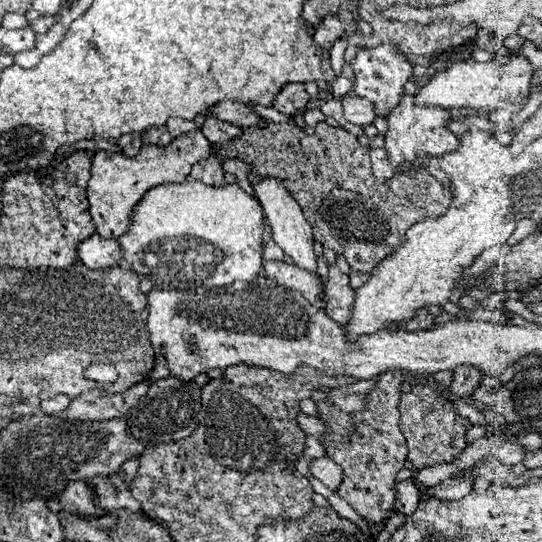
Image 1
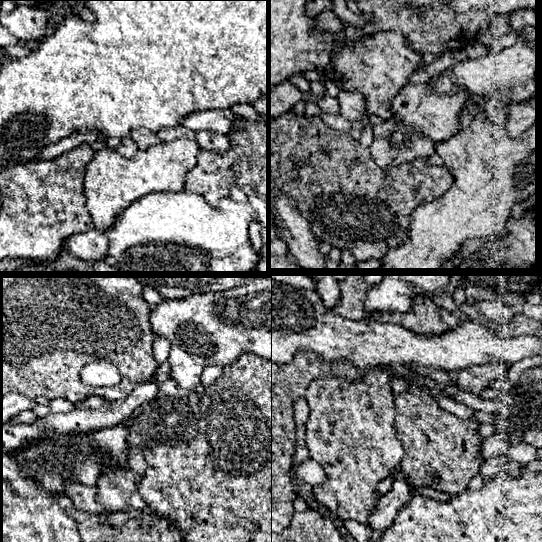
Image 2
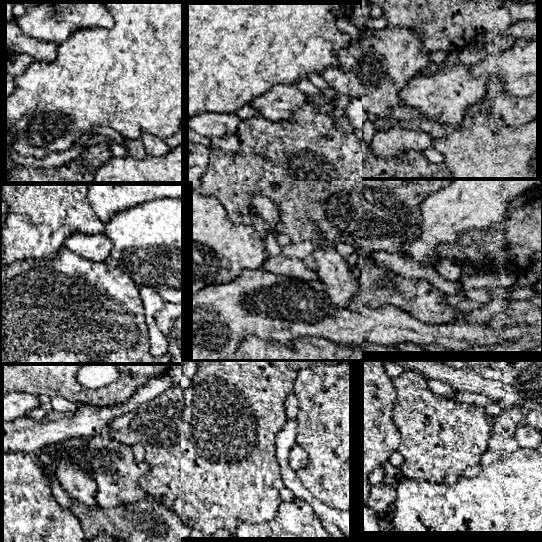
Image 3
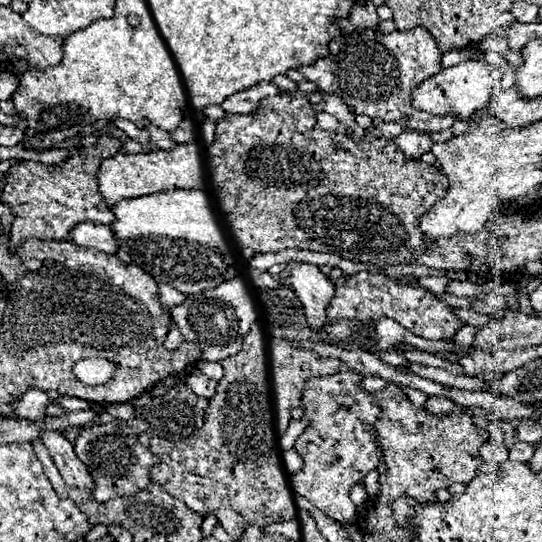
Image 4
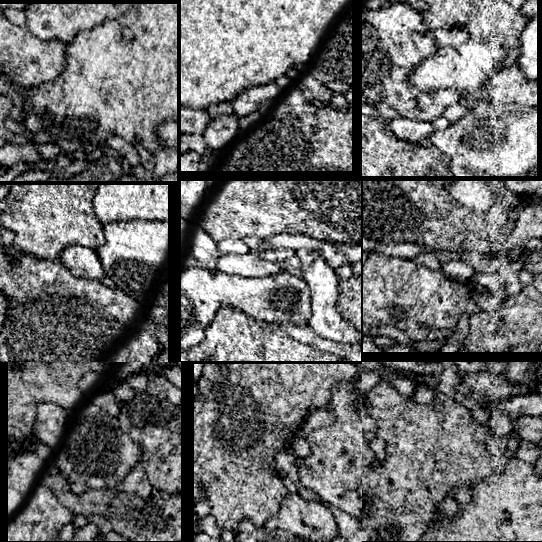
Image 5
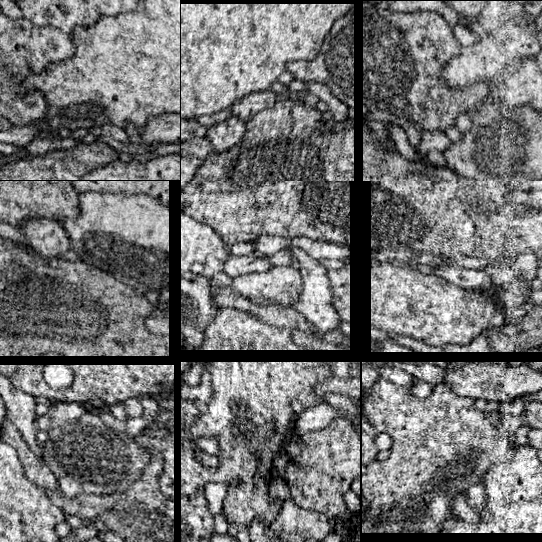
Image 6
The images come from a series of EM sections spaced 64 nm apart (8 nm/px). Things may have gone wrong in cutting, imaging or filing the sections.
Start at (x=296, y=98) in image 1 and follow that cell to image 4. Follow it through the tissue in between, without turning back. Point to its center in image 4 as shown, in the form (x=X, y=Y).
(x=245, y=103)

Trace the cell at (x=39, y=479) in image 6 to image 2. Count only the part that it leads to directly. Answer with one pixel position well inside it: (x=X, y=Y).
(x=131, y=531)

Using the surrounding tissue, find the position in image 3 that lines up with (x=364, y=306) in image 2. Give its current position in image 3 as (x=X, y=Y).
(x=363, y=291)

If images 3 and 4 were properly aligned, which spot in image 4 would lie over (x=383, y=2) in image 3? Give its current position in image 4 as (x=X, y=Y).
(x=387, y=7)

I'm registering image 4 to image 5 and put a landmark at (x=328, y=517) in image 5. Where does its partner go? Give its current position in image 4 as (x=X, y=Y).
(x=316, y=523)

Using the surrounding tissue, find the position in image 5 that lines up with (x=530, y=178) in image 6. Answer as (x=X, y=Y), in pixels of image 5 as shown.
(x=525, y=162)

